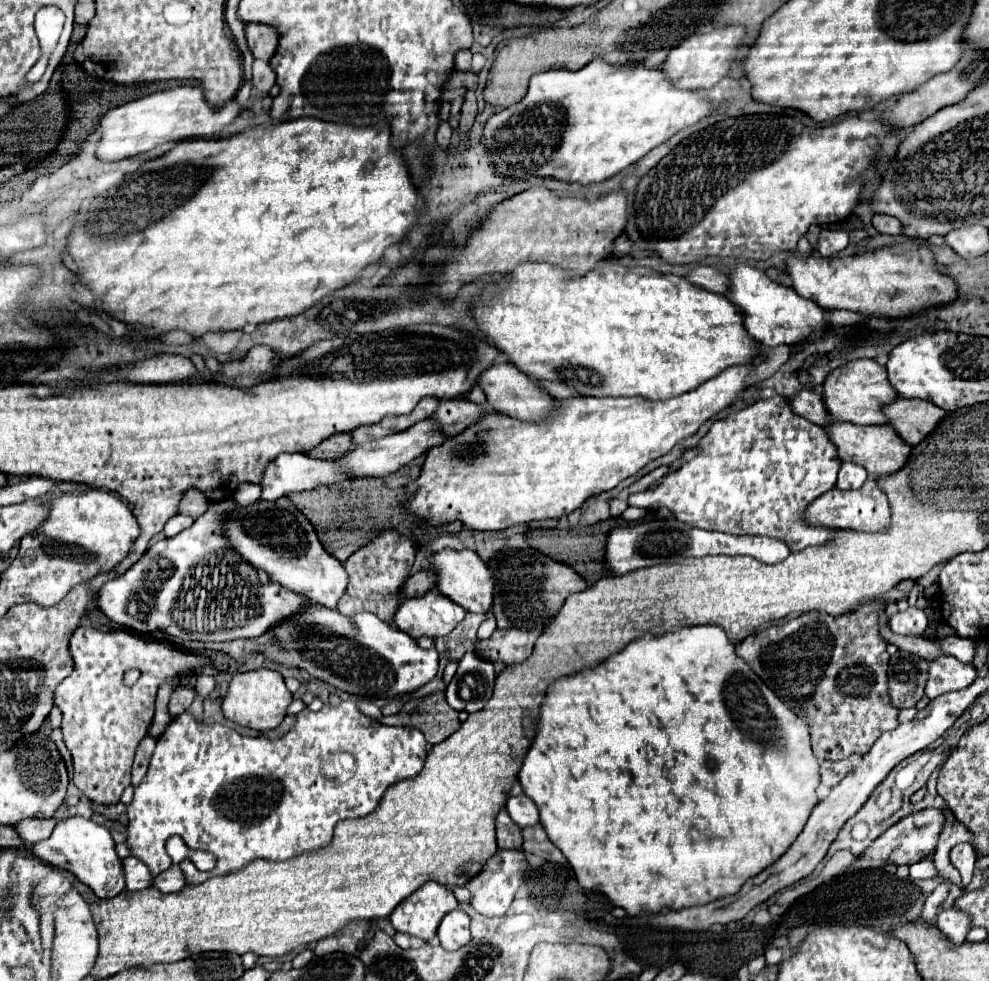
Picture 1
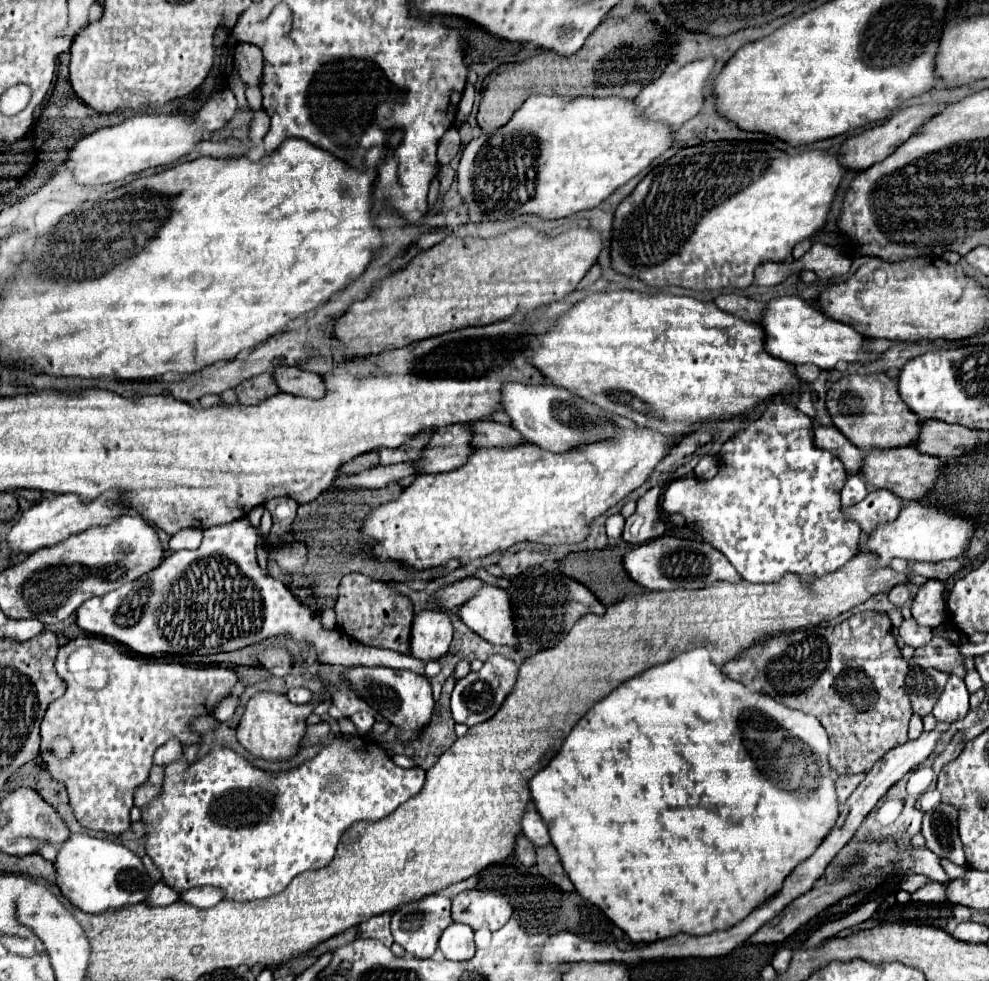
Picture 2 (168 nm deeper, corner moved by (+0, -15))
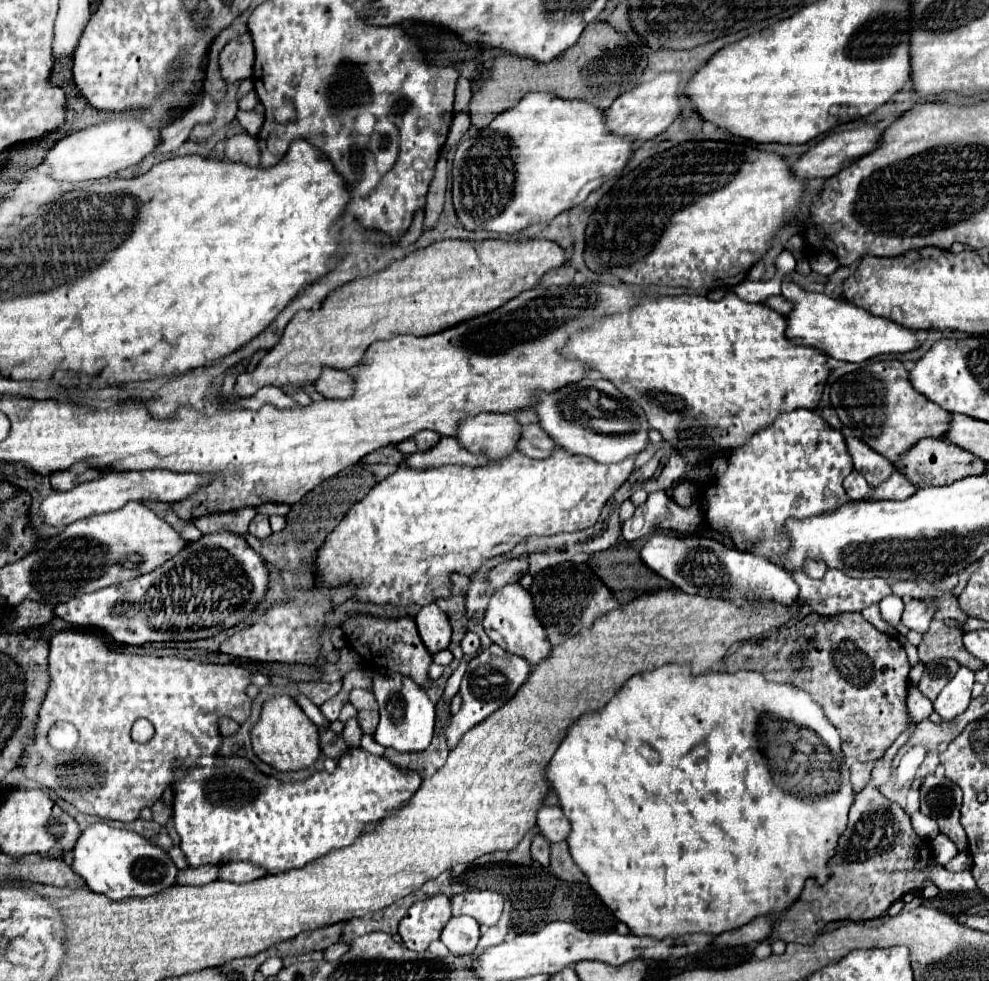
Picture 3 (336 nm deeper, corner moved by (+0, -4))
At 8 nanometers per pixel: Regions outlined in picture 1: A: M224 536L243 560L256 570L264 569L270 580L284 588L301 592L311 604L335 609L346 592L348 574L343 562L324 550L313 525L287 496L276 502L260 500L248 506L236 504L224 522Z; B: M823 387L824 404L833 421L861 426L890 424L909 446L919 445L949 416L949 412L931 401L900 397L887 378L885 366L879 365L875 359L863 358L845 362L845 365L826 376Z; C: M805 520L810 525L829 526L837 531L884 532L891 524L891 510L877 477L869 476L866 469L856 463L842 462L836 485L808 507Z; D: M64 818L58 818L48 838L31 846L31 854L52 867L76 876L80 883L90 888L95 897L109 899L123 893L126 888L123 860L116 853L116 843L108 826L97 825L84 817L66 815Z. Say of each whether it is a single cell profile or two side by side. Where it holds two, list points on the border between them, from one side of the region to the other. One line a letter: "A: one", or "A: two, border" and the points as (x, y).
A: one
B: two, border (898, 395), (882, 409), (889, 423)
C: two, border (869, 476), (858, 488), (843, 489), (834, 486)
D: one

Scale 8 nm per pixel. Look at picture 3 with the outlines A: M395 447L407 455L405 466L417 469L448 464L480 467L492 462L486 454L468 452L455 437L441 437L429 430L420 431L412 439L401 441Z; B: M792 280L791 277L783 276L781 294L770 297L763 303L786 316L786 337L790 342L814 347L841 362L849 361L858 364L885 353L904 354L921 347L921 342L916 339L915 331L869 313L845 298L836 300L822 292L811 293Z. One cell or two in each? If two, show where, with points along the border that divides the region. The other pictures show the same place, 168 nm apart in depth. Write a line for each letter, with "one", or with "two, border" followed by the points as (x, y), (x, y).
A: two, border (441, 437), (434, 446), (424, 452), (417, 451), (407, 456)
B: two, border (781, 293), (792, 304), (792, 309), (786, 316)

